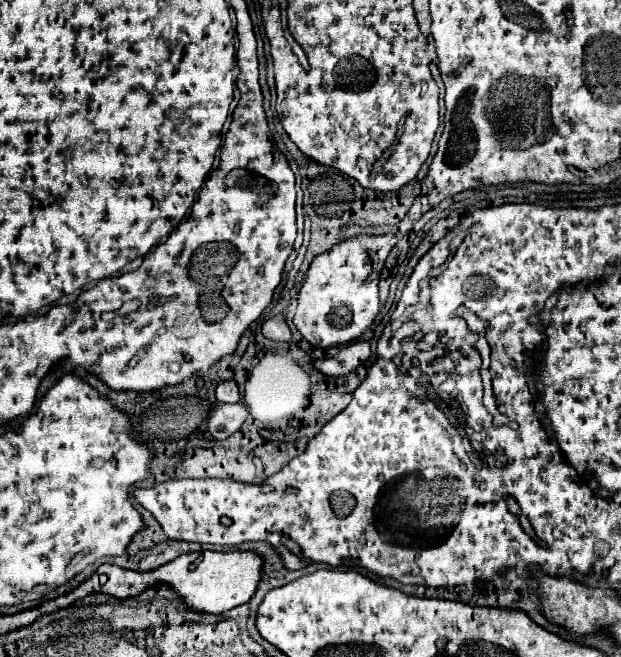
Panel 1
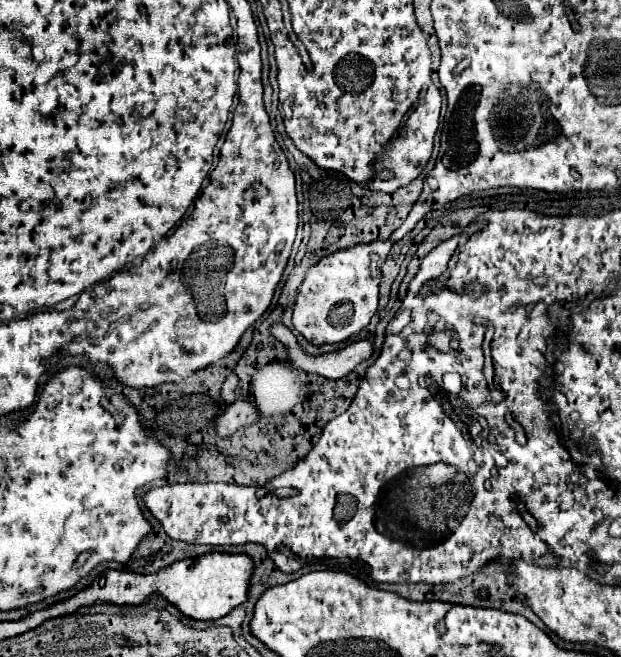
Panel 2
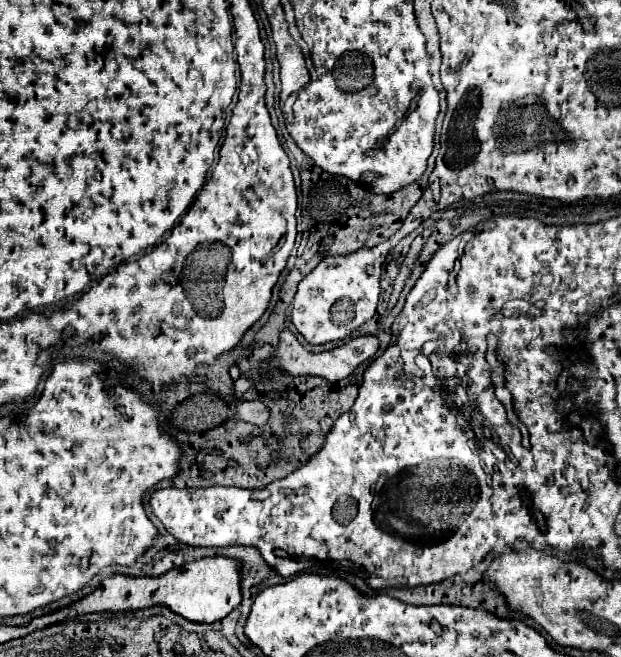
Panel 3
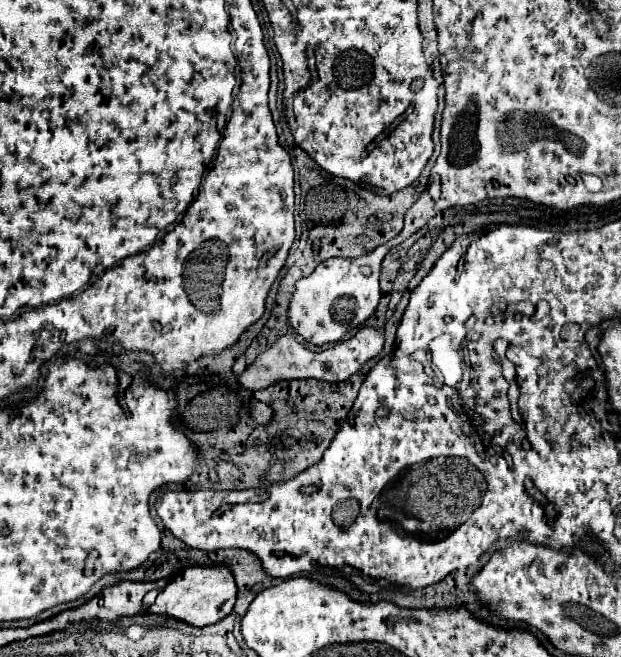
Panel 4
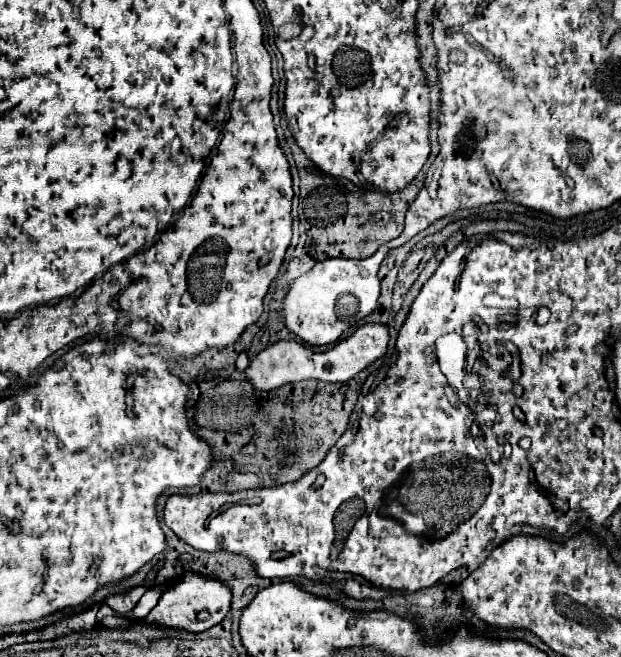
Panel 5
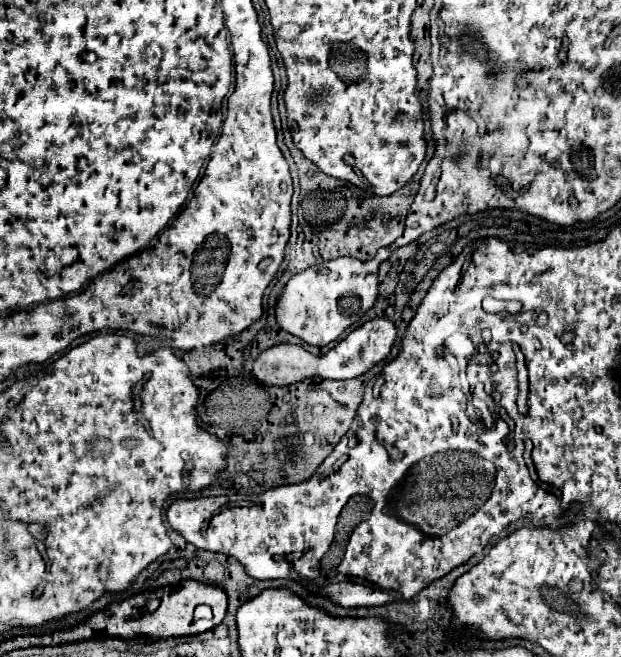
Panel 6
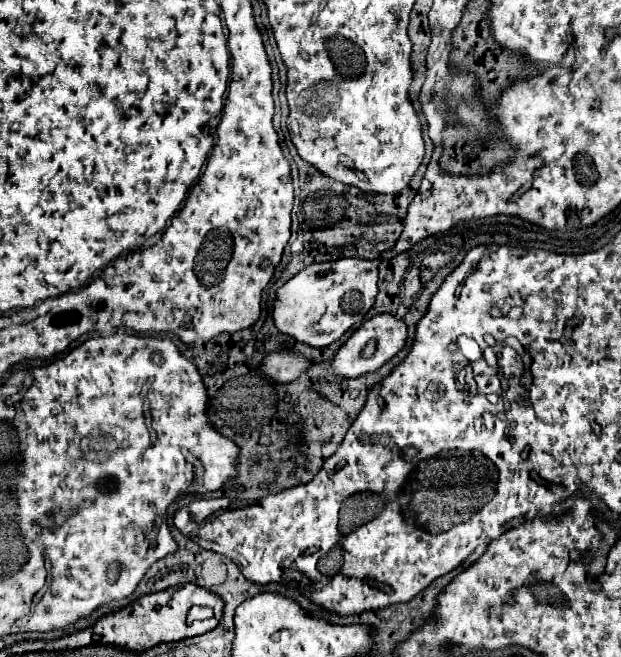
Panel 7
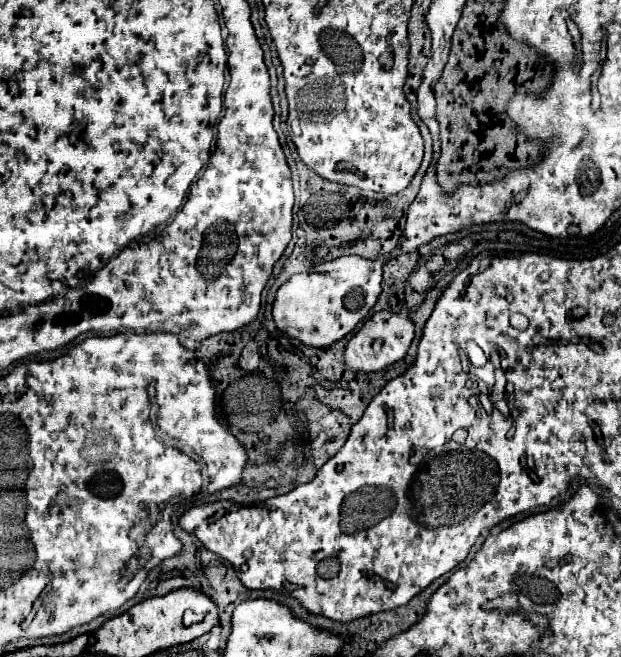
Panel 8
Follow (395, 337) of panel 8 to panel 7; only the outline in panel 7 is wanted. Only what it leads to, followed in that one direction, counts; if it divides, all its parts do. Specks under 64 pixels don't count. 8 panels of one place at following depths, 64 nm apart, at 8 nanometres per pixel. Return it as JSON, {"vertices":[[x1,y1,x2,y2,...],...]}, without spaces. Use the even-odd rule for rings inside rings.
{"vertices":[[376,314,374,318,366,320,346,340,346,344,336,352,336,356,332,360,332,368,338,376,344,376,344,378,358,378,362,374,374,372,380,366,384,366,390,358,394,358,406,346,406,338,408,338,408,328,406,328,404,320,400,320,392,314]]}

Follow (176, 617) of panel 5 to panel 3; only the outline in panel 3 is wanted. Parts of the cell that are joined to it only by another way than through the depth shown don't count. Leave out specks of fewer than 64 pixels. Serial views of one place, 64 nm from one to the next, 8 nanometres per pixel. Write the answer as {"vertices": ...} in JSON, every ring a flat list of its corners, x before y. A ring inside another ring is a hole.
{"vertices":[[222,556,216,558,202,558,190,562,182,568,174,568,158,578,130,578,116,574,106,578,98,590,88,594,86,598,78,600,76,604,56,610,52,614,34,618,28,628,48,628,52,624,60,624,68,618,76,618,80,614,92,612,136,612,150,606,166,606,174,614,200,624,212,624,226,618,236,606,240,604,240,572,236,572,236,560,228,560]]}

